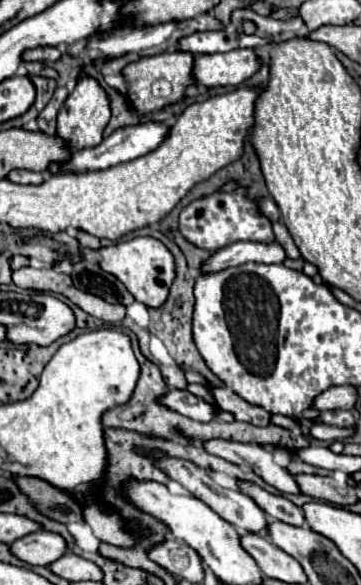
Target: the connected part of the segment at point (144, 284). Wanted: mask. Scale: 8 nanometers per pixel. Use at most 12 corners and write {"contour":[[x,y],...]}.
{"contour":[[154,237],[100,247],[136,301],[164,305],[176,269]]}

